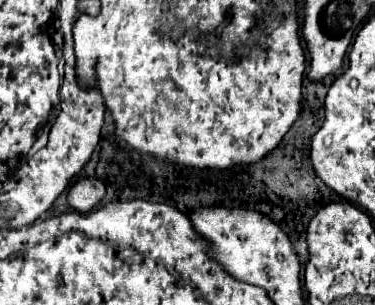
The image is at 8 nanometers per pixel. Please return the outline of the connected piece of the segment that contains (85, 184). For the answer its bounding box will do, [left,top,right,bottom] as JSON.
[69,178,105,212]

